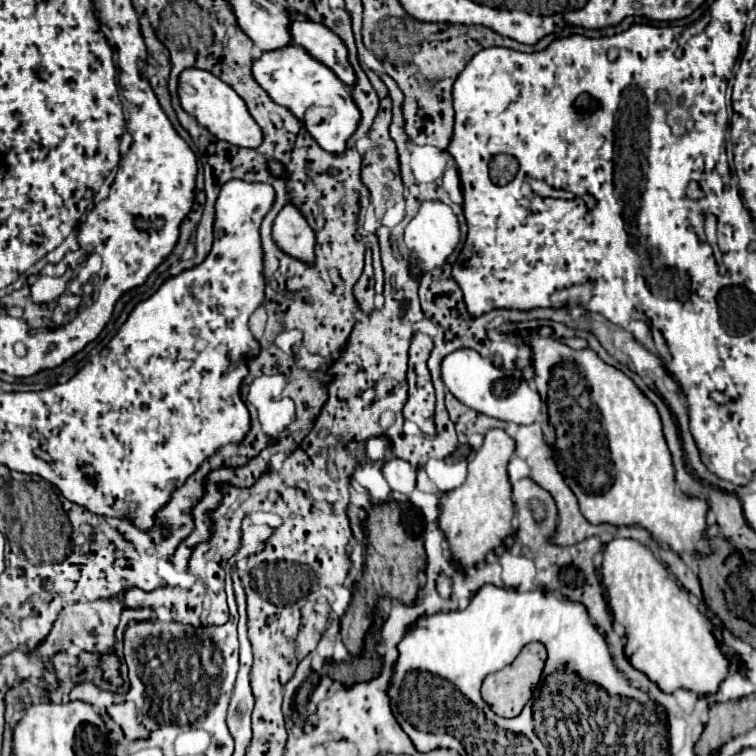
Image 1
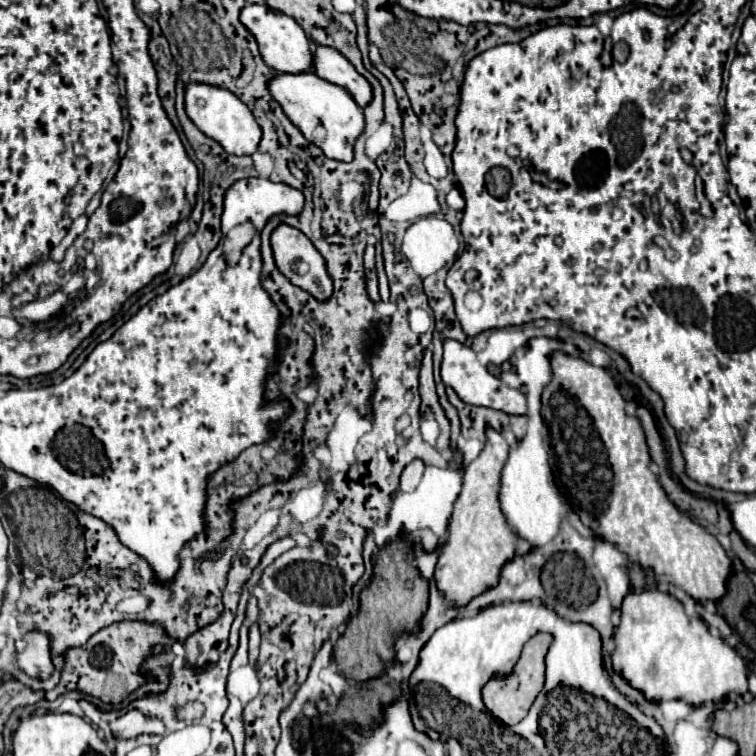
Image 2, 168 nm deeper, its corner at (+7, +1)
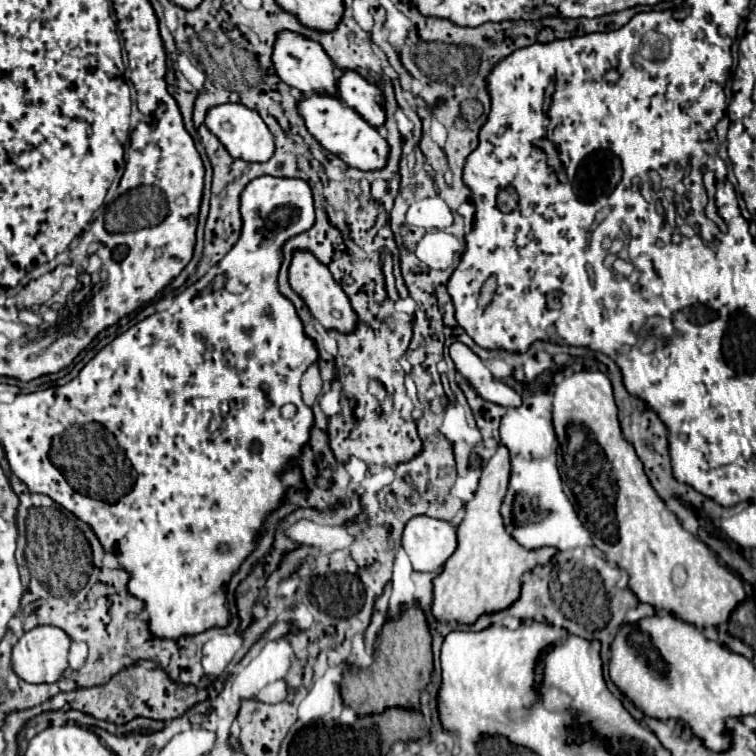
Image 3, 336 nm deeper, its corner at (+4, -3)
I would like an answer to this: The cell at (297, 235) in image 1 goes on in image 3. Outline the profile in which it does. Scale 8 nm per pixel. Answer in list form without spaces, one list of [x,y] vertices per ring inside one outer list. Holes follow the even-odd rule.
[[[307,250],[293,252],[291,264],[289,264],[289,284],[291,284],[293,292],[297,292],[305,300],[313,318],[319,320],[323,324],[323,328],[327,328],[327,330],[333,328],[339,332],[351,332],[351,328],[355,328],[355,312],[347,300],[345,292],[333,280],[329,268],[323,262],[319,262],[311,252],[307,252]]]

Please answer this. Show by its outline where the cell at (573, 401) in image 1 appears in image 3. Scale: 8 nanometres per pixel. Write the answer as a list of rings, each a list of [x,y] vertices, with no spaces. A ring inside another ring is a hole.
[[[581,370],[565,374],[561,376],[561,380],[557,380],[553,388],[553,428],[561,450],[559,454],[561,480],[565,484],[567,494],[575,500],[579,520],[591,532],[593,544],[609,560],[617,562],[621,568],[627,570],[629,588],[635,592],[639,602],[649,602],[655,608],[669,610],[701,630],[705,626],[717,626],[721,622],[727,622],[731,610],[745,598],[743,582],[733,570],[727,570],[727,566],[719,562],[719,558],[709,550],[707,544],[703,544],[699,538],[687,532],[681,526],[679,518],[657,496],[643,470],[641,460],[635,454],[633,444],[627,442],[621,432],[613,388],[603,372]],[[679,568],[685,572],[685,578],[681,580],[675,576]]]

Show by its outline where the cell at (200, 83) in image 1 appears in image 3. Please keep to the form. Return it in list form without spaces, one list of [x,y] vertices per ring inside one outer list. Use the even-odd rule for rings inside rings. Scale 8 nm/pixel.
[[[219,104],[207,110],[205,126],[219,138],[219,142],[227,148],[227,152],[233,158],[247,160],[247,162],[267,162],[273,156],[273,136],[269,134],[269,128],[261,120],[261,116],[243,106],[243,104]]]

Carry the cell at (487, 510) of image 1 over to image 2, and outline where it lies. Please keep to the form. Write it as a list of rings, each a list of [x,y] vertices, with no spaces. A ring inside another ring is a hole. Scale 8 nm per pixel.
[[[492,428],[486,430],[486,436],[488,442],[484,450],[464,472],[464,486],[454,504],[454,514],[448,524],[448,540],[440,550],[440,558],[434,572],[438,590],[456,606],[466,606],[468,600],[498,586],[504,564],[514,556],[526,556],[532,550],[532,544],[520,540],[510,530],[498,504],[500,472],[508,458],[510,446],[506,438]]]

